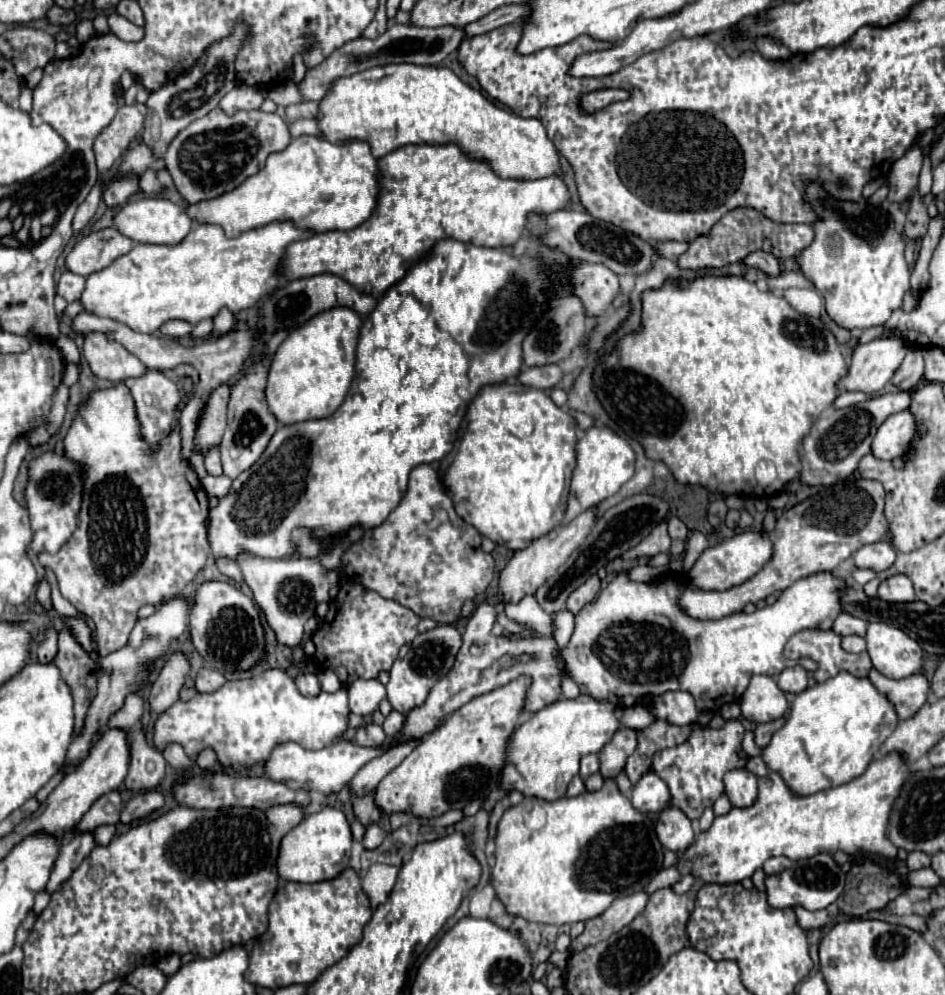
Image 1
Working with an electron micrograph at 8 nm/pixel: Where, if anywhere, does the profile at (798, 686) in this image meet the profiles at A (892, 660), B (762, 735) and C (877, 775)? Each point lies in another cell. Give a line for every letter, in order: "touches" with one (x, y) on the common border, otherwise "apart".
A: apart
B: apart
C: apart

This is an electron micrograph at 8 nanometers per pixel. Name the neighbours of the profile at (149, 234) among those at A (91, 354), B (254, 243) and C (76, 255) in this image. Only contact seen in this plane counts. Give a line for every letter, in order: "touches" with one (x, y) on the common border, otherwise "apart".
A: apart
B: touches (164, 244)
C: touches (123, 233)

